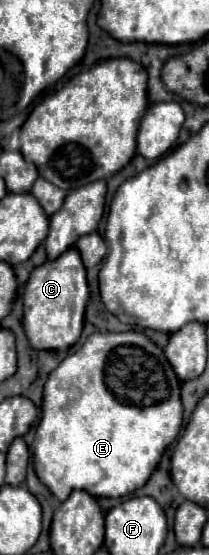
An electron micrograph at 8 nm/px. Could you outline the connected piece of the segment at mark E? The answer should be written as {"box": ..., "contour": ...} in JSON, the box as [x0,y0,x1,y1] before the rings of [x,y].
{"box":[34,331,182,501],"contour":[[[126,331],[126,333],[92,333],[86,343],[72,355],[68,355],[48,377],[44,385],[44,403],[42,403],[42,419],[36,429],[36,439],[34,439],[34,469],[40,481],[60,499],[66,501],[68,495],[74,489],[88,491],[94,497],[124,497],[140,487],[146,485],[150,475],[160,463],[162,453],[166,447],[176,439],[178,431],[182,427],[182,401],[180,401],[180,379],[176,377],[172,365],[168,363],[164,351],[152,343],[144,333],[136,331]]]}

